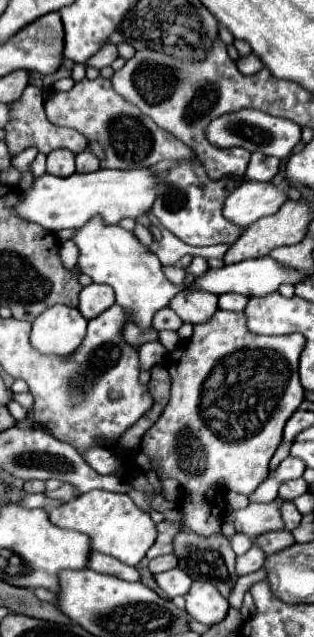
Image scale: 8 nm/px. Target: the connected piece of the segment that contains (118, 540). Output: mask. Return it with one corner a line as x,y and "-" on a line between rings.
89,491
85,495
75,497
73,501
63,503
57,509
51,509
49,519
57,527
73,529
73,531
89,535
91,549
111,555
123,561
125,565
137,565
145,557
145,553
149,551
149,547
153,545
157,537
155,523
151,521
149,513
139,509
129,495
121,495
121,493

